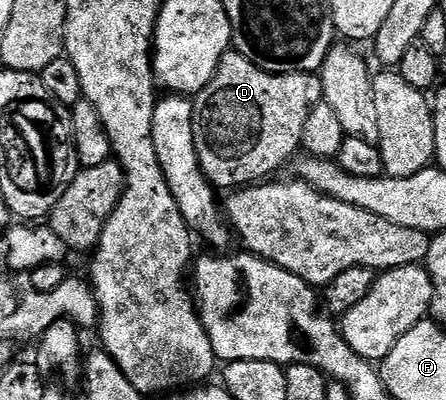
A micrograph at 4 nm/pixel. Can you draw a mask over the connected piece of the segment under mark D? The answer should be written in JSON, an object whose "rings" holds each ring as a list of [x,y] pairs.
{"rings":[[[226,52],[224,58],[220,58],[220,66],[212,82],[208,82],[194,100],[196,150],[204,174],[218,190],[238,190],[273,177],[270,176],[273,172],[280,171],[290,159],[293,161],[299,155],[304,122],[308,122],[308,114],[312,114],[312,110],[321,103],[322,82],[315,73],[265,72],[240,53]]]}

